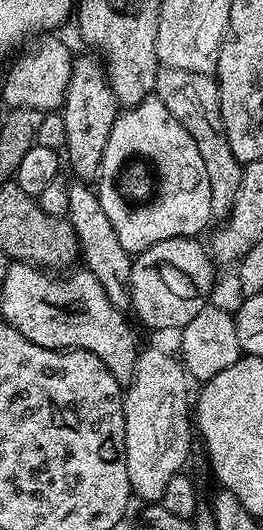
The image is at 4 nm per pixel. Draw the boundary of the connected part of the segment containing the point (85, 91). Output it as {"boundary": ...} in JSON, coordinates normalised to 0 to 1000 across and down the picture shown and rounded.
{"boundary":[[[289,102],[270,123],[270,151],[247,175],[232,215],[247,228],[247,308],[270,313],[281,336],[300,342],[346,342],[384,319],[384,289],[430,251],[437,223],[460,213],[430,168],[407,151],[407,130],[373,102]]]}

